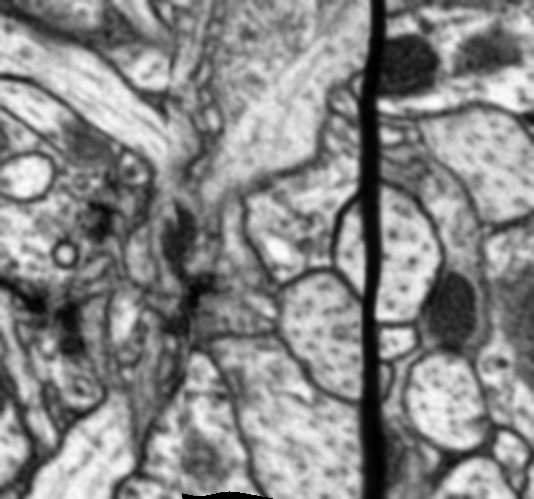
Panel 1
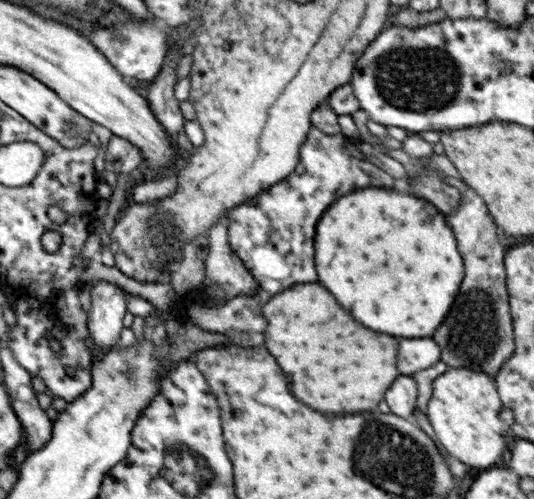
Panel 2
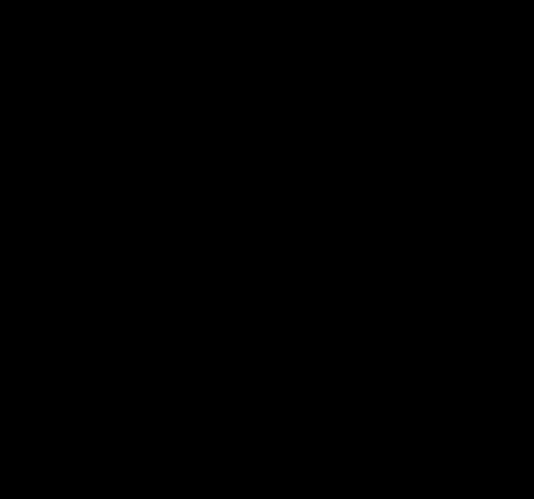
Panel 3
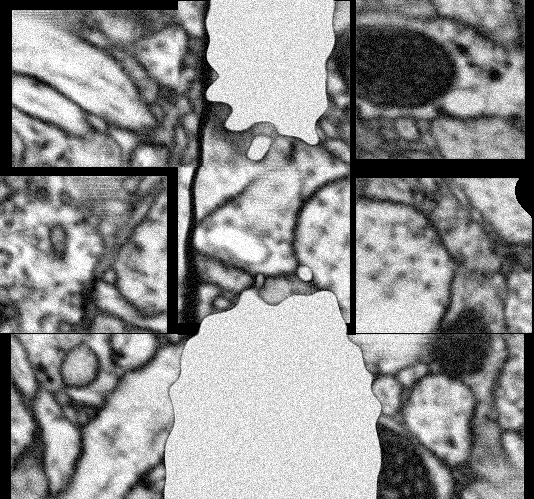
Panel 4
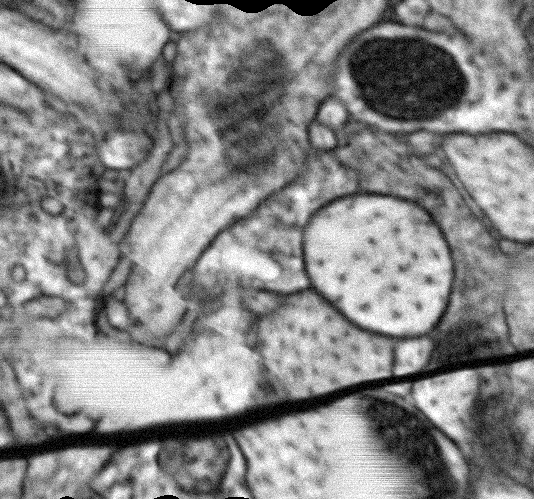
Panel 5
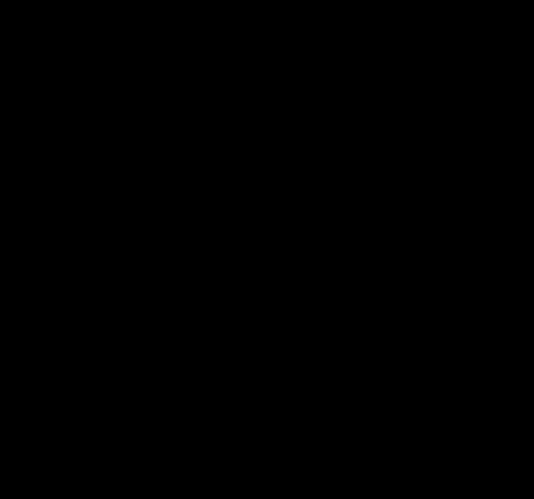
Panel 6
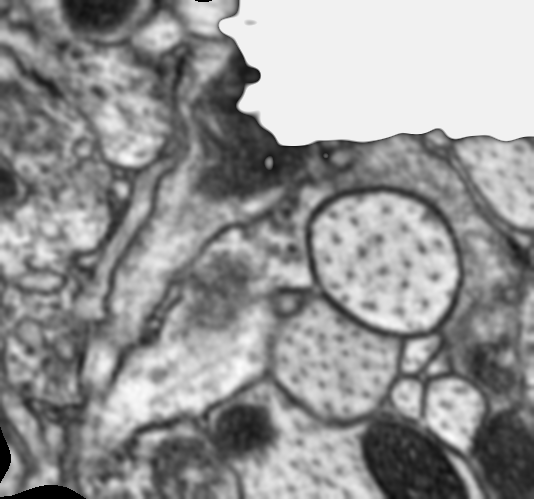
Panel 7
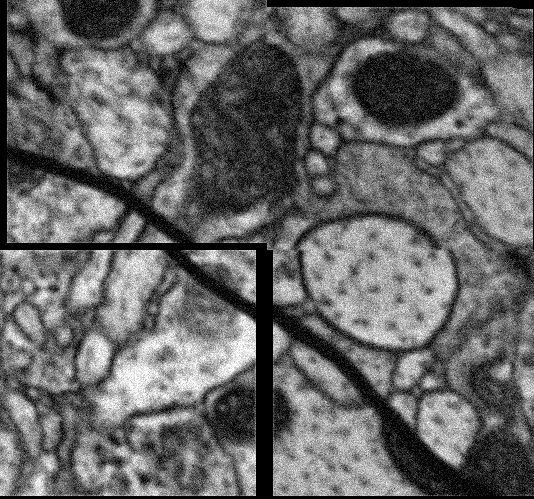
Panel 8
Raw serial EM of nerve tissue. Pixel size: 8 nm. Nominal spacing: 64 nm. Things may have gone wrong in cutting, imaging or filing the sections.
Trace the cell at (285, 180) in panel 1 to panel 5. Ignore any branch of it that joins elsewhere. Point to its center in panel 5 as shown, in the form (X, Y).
(216, 381)

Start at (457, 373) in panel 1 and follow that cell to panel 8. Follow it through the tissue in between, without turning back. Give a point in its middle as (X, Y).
(447, 425)

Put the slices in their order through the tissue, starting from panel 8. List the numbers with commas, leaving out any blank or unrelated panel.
8, 7, 5, 4, 2, 1

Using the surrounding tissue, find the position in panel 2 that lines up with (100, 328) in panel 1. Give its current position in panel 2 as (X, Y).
(85, 315)

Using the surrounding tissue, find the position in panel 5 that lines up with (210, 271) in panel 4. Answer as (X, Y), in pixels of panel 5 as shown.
(229, 293)

